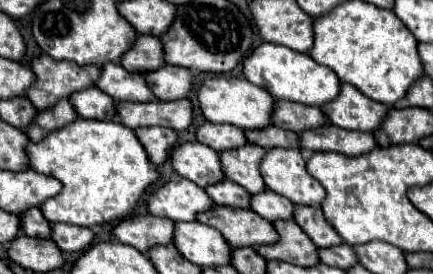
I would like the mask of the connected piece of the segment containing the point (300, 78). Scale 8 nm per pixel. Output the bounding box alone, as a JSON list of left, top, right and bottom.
[244,42,342,108]

